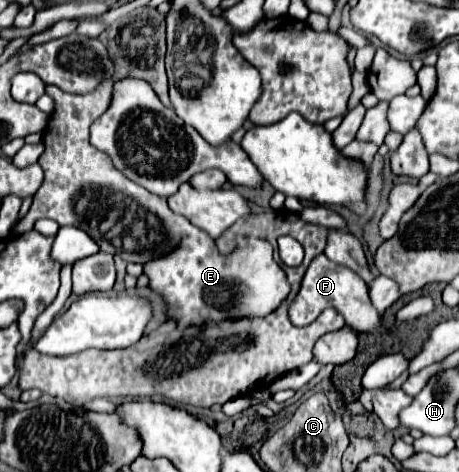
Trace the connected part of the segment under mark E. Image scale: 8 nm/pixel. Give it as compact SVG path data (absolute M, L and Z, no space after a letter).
M185 239L185 243L181 243L181 251L173 251L173 255L157 259L157 263L145 263L145 273L149 275L151 289L165 297L169 305L169 317L177 319L181 327L199 325L209 319L235 319L237 315L267 315L267 311L277 309L277 305L289 293L287 277L273 259L271 243L261 239L249 241L229 257L221 257L219 251L213 251L211 247L197 243L197 239Z

